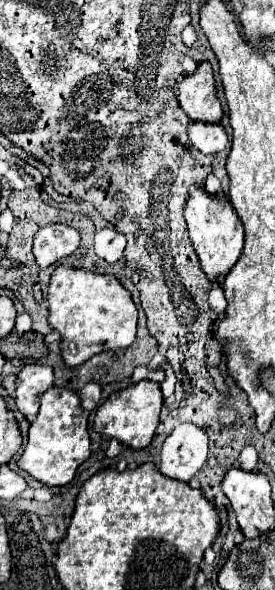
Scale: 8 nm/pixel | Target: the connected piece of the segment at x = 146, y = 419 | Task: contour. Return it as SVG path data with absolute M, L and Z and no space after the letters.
M142 380L138 384L128 386L126 390L120 390L116 394L112 394L96 412L94 418L94 430L98 434L116 438L118 442L126 444L132 450L140 450L150 446L150 440L154 436L154 430L160 422L160 412L162 412L162 392L160 392L160 384L150 382L150 380Z

